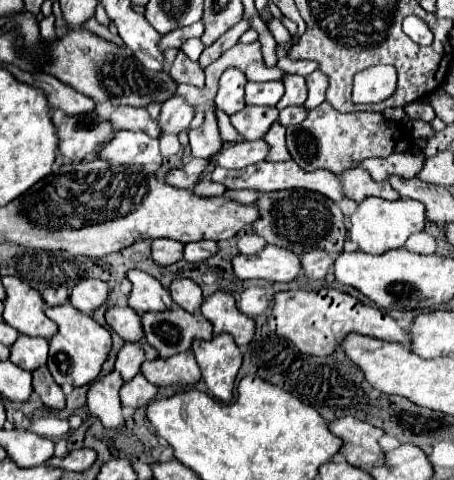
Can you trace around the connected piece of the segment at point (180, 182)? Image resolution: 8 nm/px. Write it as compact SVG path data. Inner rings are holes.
M171 170L167 174L167 182L171 182L175 188L193 188L199 180L203 180L201 174L197 176L187 176L183 170Z

